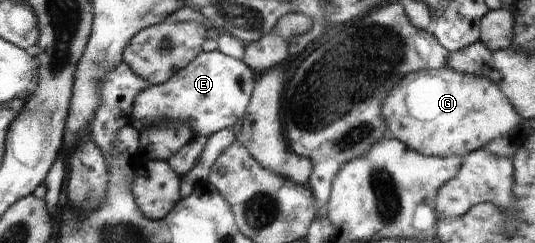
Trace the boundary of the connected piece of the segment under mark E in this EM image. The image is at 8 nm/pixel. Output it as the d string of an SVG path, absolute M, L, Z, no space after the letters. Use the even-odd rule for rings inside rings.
M218 50L201 52L167 82L151 84L135 97L131 125L141 132L160 125L161 121L181 121L192 128L195 136L208 137L231 128L245 114L249 96L255 92L253 88L256 88L255 74L248 63L233 60Z

